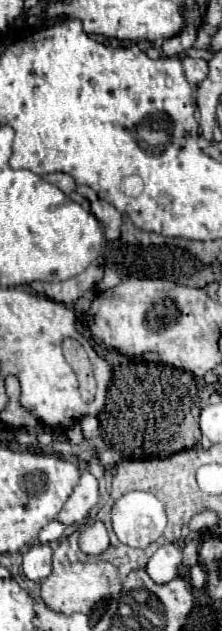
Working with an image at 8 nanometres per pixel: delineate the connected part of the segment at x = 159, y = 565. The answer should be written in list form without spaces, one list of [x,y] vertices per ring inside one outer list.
[[[163,544],[147,562],[147,572],[157,584],[165,584],[177,576],[179,564],[181,564],[179,544]]]

